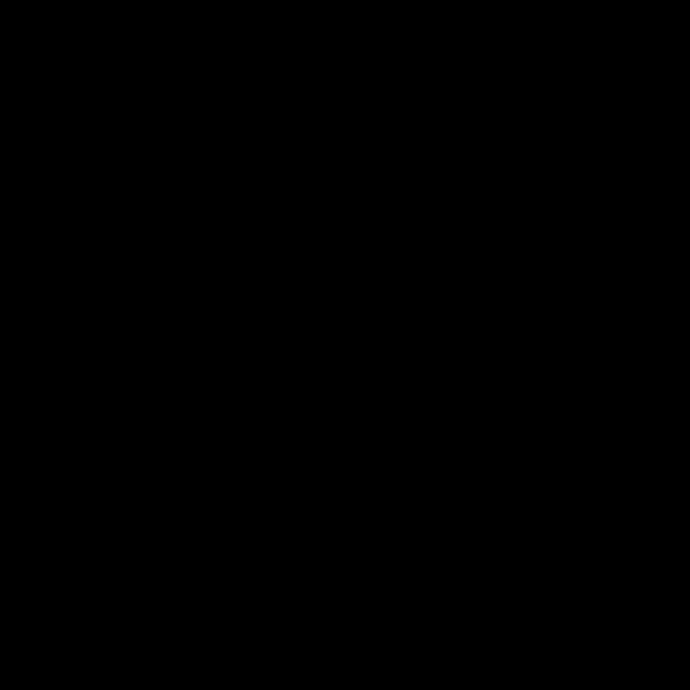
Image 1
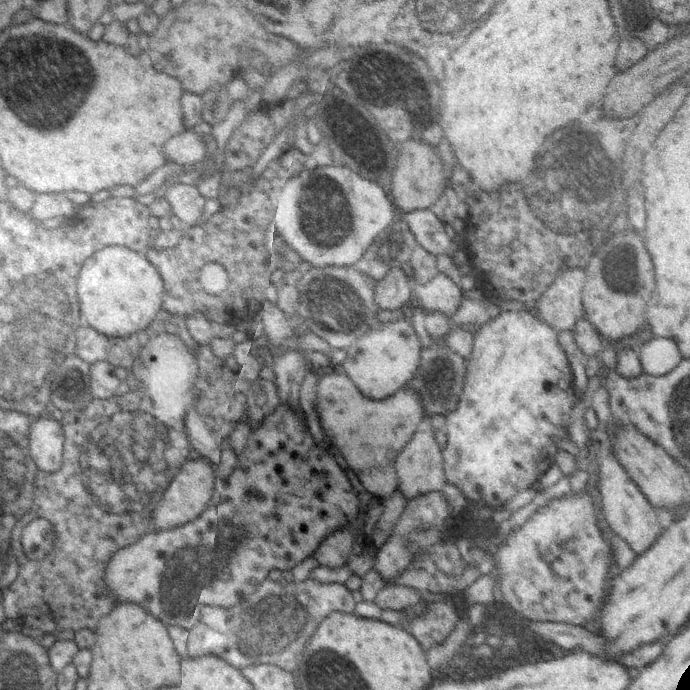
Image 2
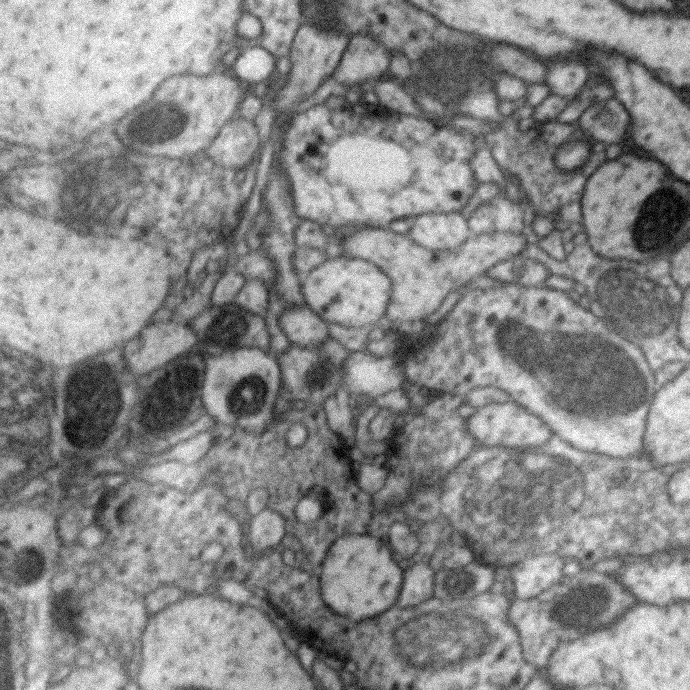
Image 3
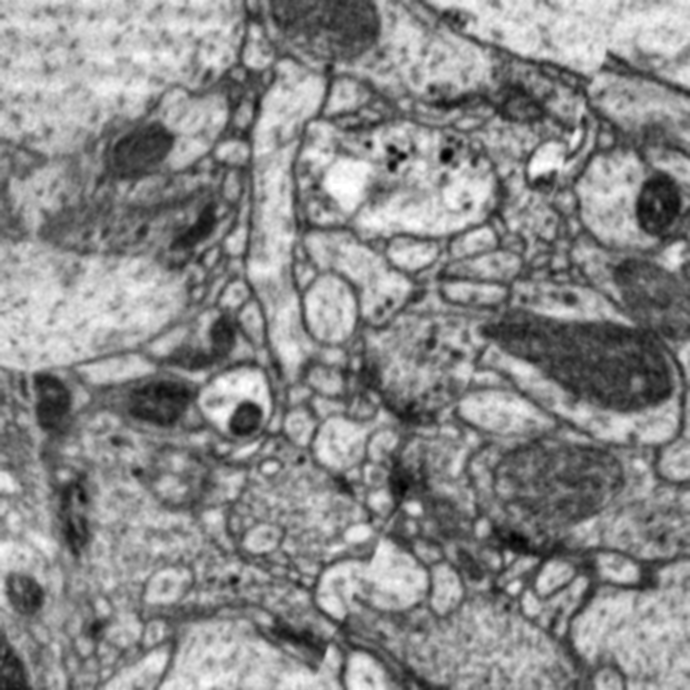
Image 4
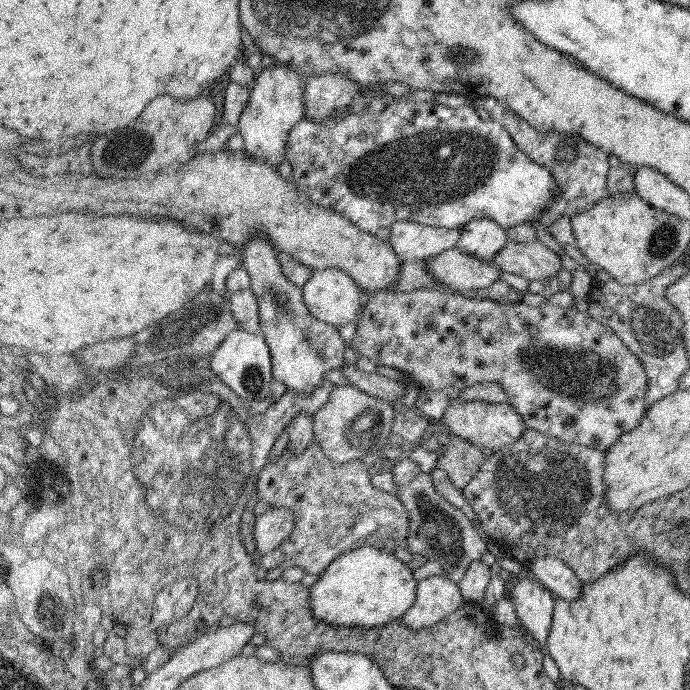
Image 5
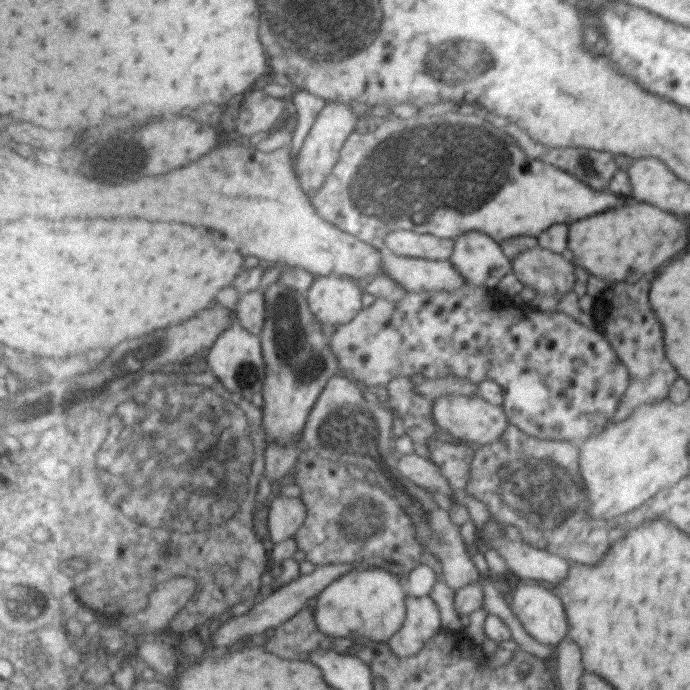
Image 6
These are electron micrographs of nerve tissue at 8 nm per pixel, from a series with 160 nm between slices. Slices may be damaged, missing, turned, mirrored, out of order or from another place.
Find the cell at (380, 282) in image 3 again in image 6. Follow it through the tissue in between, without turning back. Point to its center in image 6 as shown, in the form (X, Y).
(337, 300)

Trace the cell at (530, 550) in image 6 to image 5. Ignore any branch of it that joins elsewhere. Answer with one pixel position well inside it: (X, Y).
(555, 575)

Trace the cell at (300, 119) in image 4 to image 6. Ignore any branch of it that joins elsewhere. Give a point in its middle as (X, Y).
(299, 359)

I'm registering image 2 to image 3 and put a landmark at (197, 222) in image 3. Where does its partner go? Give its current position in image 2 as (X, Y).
(511, 248)

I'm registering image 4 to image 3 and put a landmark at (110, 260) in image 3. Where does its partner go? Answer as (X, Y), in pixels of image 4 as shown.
(88, 286)

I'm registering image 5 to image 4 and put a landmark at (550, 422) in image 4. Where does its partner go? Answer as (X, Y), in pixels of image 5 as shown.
(533, 432)

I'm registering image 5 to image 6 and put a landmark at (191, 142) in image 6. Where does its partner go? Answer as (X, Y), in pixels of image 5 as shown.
(178, 137)

